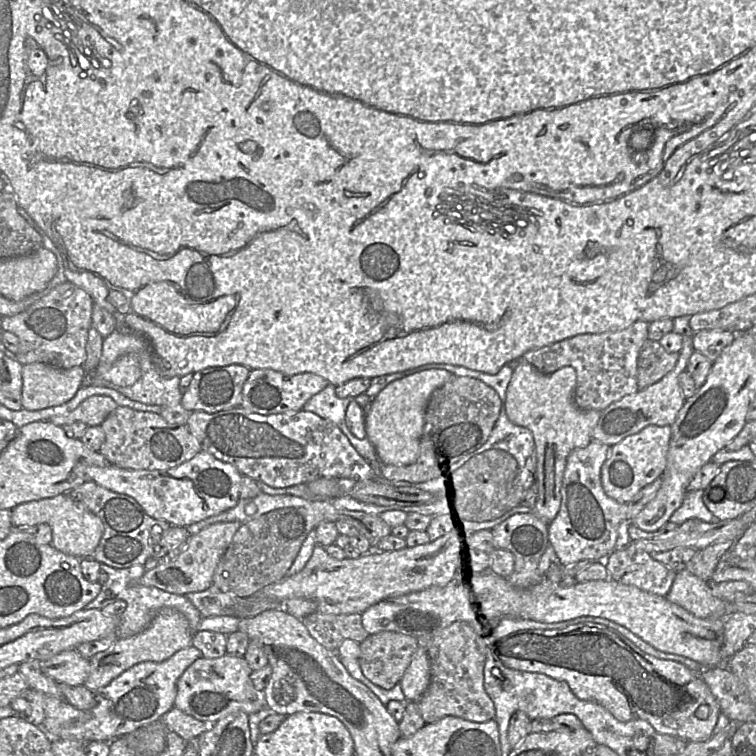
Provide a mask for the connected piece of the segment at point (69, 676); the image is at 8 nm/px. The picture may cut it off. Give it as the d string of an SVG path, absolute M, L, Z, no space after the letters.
M70 649L41 661L41 669L58 683L77 686L84 684L90 673L90 664L78 650Z

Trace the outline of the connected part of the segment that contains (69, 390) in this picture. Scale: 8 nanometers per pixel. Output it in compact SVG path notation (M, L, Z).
M35 362L21 370L22 408L30 411L61 405L69 401L82 386L86 374L83 366L69 369Z

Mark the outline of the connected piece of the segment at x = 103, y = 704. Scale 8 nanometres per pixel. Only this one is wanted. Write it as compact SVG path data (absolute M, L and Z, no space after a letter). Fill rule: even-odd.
M193 645L175 652L162 662L145 661L133 665L108 685L95 691L97 703L88 710L74 707L65 699L28 688L10 704L16 715L25 717L54 740L75 739L112 741L137 728L161 719L174 706L177 681L198 658L201 651Z

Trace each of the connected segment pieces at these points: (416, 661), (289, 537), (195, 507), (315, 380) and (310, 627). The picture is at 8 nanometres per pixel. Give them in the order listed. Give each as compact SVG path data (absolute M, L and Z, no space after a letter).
M418 645L409 666L399 681L405 700L417 702L427 689L431 679L430 659L426 649Z
M312 499L305 506L276 509L243 523L217 564L213 584L224 593L250 597L265 586L282 580L298 555L304 540L321 522L350 521L358 528L360 535L369 540L372 547L391 534L392 527L379 515L336 509L331 500Z
M201 451L189 461L167 471L125 469L113 464L104 467L91 466L86 469L86 480L134 498L146 514L154 519L164 520L171 526L185 528L234 507L240 500L242 475L233 465L218 460L210 453Z
M254 369L250 370L243 385L239 407L259 415L296 413L303 409L304 404L310 398L328 385L330 384L326 379L314 373L286 375L272 369Z
M316 611L302 621L310 635L330 650L336 650L345 639L362 643L370 636L362 625L359 613L323 614Z

